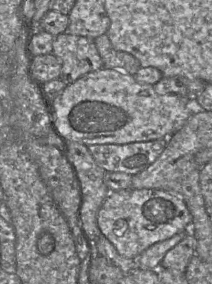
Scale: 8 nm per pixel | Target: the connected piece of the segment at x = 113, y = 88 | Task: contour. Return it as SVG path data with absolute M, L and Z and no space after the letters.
M107 68L88 73L66 85L49 105L58 135L65 142L81 143L87 147L167 139L179 131L196 110L184 97L159 95L153 85L137 82L134 75Z

